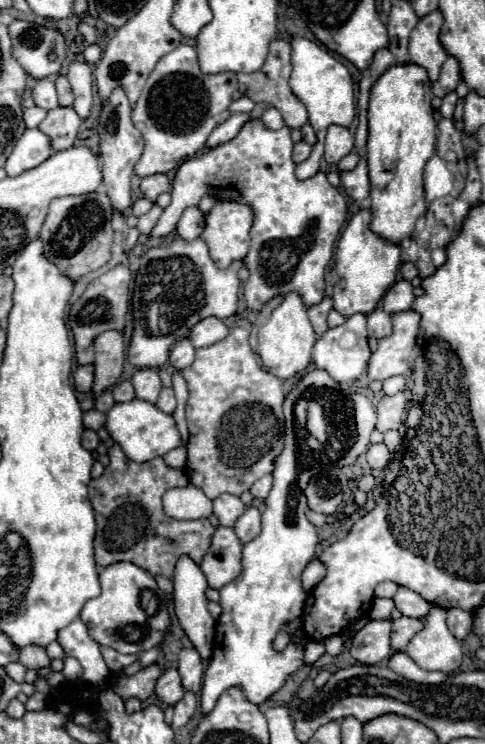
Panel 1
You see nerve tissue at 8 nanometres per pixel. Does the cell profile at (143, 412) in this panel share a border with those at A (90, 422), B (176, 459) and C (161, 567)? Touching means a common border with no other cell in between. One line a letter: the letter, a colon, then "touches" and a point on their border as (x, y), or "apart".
A: touches (106, 419)
B: touches (172, 449)
C: touches (132, 459)

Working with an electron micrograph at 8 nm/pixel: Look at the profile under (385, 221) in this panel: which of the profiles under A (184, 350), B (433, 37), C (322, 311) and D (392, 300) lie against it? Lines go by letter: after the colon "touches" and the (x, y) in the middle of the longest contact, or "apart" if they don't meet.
A: apart
B: touches (423, 67)
C: apart
D: apart

